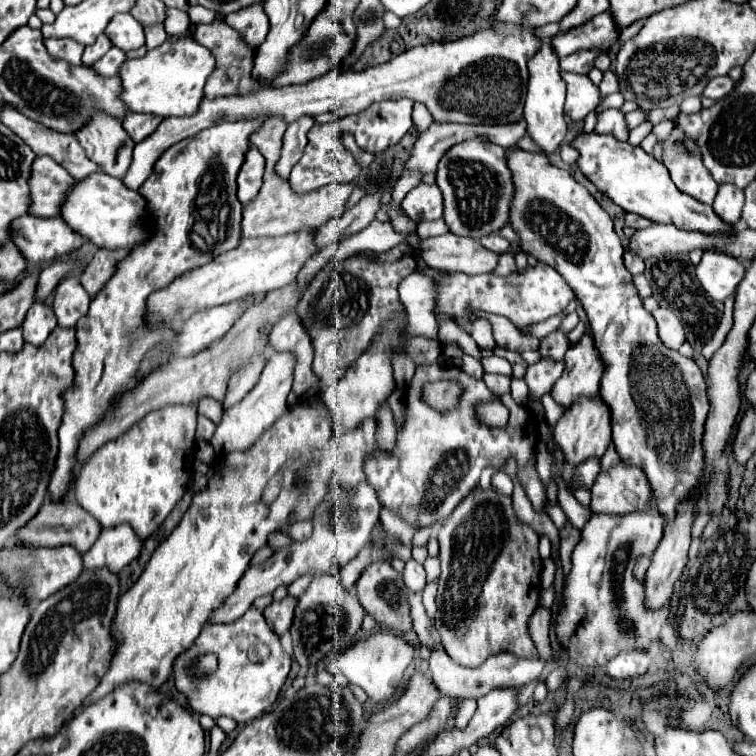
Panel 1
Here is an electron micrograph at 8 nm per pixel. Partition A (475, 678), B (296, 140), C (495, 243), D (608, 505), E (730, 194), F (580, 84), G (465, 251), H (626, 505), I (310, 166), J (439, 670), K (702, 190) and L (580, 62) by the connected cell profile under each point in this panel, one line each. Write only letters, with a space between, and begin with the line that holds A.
A J
B
C
D H
E
F
G
I
K
L

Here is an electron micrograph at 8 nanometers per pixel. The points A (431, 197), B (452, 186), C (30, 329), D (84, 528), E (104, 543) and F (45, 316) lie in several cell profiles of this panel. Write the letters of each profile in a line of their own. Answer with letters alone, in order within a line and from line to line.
A
B
C F
D
E

